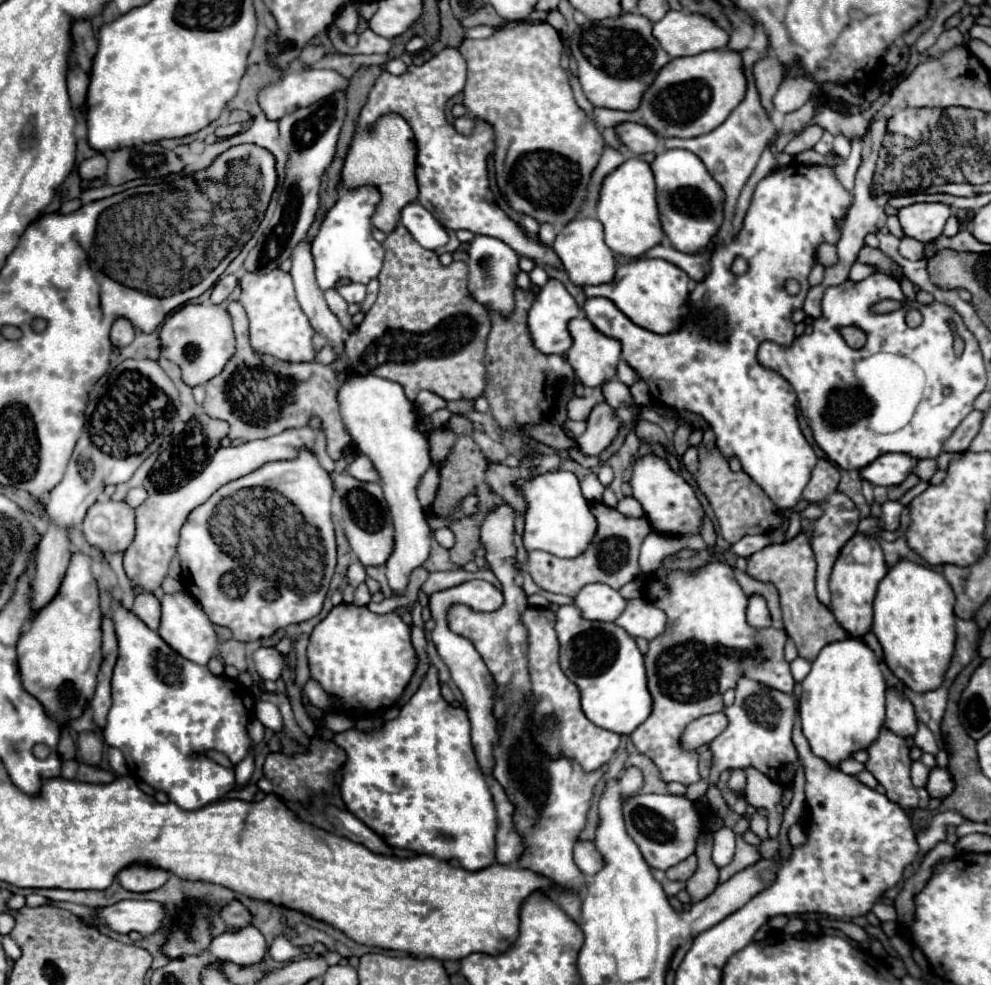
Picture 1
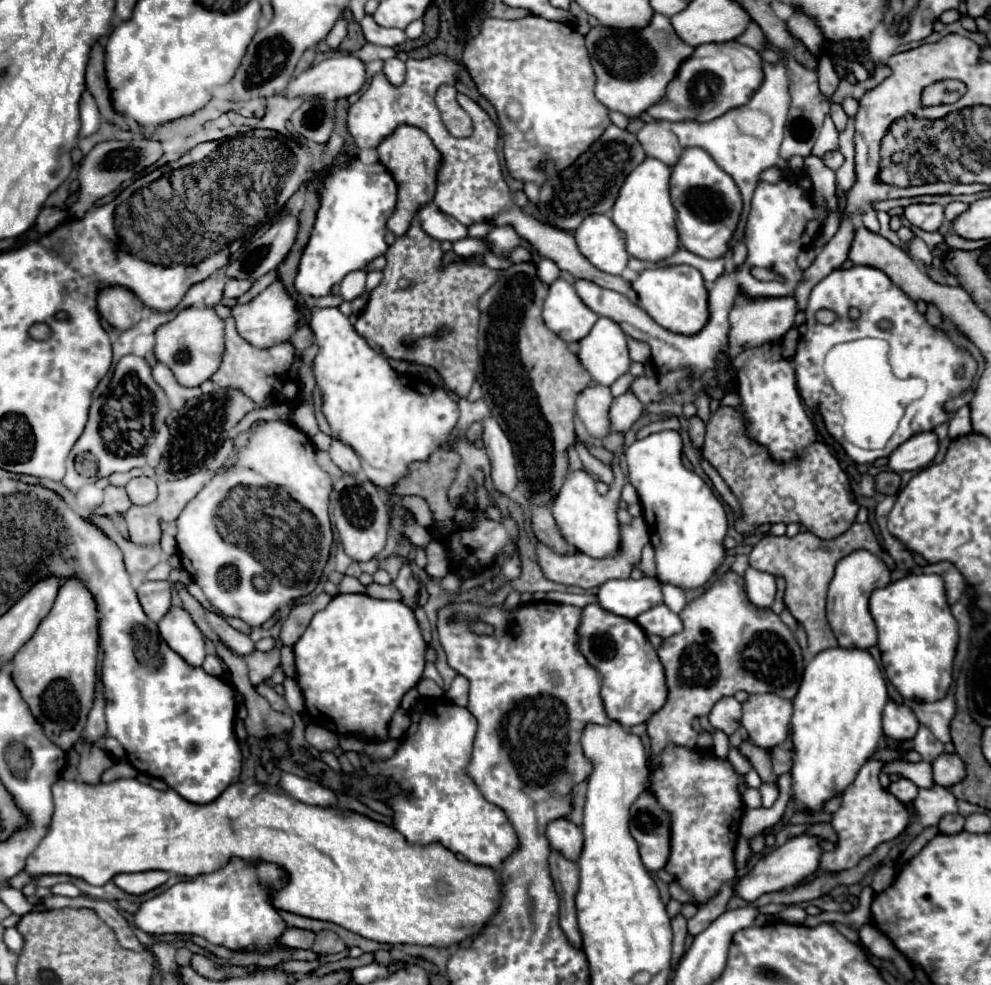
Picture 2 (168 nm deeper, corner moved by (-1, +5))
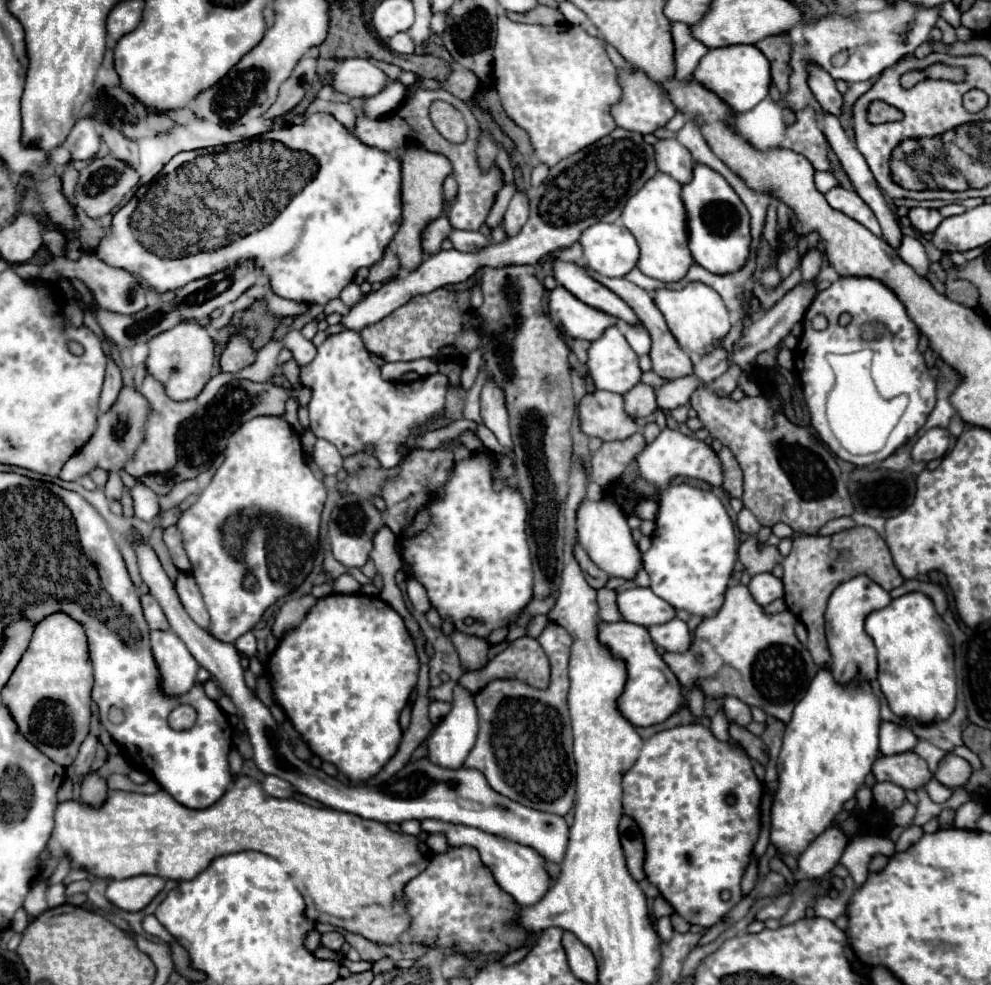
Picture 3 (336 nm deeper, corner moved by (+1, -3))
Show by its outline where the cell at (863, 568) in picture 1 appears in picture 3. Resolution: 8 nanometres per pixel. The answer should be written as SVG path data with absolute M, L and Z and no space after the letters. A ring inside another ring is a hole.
M856 575L844 583L840 583L826 607L826 639L832 653L830 669L838 683L850 683L854 679L876 679L876 645L872 637L864 631L864 619L870 611L882 609L892 601L888 591L884 591L878 583L874 583L868 575ZM856 675L864 677L856 677Z

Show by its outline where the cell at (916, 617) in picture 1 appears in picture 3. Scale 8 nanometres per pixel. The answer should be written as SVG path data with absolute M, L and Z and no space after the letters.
M906 593L884 609L866 617L866 633L878 649L878 681L890 709L900 717L914 717L922 723L946 719L956 703L954 649L948 639L948 625L938 621L938 613L928 595Z

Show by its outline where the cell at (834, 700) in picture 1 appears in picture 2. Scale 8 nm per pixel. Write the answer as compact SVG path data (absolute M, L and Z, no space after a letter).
M826 649L814 655L814 659L806 665L804 677L794 699L794 715L792 715L792 797L798 811L822 813L824 801L842 795L842 791L854 781L862 763L866 763L878 749L878 741L882 739L882 709L888 701L886 681L876 661L868 651L862 649Z

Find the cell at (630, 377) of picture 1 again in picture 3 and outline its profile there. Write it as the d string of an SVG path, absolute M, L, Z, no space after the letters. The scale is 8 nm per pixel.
M624 325L624 337L628 341L628 345L634 349L636 355L648 355L650 351L650 335L648 331L640 325L640 331L636 331L636 327L628 327Z

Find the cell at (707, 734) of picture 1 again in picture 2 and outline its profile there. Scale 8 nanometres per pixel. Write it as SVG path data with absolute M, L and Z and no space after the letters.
M734 697L720 699L710 711L710 723L714 729L722 729L726 735L732 735L740 725L742 705Z

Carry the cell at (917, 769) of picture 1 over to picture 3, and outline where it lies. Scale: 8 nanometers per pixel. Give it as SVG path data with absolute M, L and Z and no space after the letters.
M930 779L930 781L924 785L924 791L928 793L928 797L930 797L934 803L944 803L944 801L952 795L952 789L940 785L936 779Z

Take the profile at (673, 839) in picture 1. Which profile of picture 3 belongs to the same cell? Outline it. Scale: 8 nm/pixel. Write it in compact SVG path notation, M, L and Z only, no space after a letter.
M628 815L622 817L620 821L620 841L626 853L626 863L628 863L628 871L636 881L642 881L644 875L644 859L646 859L646 845L644 845L644 837L640 833L640 827L636 825L636 821Z

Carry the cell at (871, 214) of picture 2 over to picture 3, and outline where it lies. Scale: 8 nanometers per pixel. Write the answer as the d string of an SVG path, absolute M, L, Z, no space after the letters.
M832 187L830 191L824 193L824 197L832 209L856 219L866 229L870 229L876 237L882 237L880 225L872 213L872 209L858 197L856 191L846 191L844 187Z

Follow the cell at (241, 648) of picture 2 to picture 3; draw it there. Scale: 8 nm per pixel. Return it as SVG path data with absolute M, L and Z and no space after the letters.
M180 573L178 575L178 581L176 581L176 593L186 609L186 613L202 627L202 629L208 629L210 627L210 615L204 607L204 601L202 601L202 595L196 587L196 581L192 579L190 573Z

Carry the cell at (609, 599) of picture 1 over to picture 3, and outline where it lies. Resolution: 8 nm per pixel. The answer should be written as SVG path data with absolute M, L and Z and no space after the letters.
M648 587L620 591L616 595L616 607L624 621L644 625L644 627L674 619L674 607L664 599L660 599L658 595L654 595Z

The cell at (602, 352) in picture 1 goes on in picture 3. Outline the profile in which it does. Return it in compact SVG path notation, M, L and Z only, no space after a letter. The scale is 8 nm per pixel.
M616 325L608 327L588 347L588 371L596 389L624 395L640 381L638 355Z

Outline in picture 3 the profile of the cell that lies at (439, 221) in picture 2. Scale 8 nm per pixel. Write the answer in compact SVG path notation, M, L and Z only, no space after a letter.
M450 231L448 239L452 241L454 249L458 251L478 251L480 247L488 245L488 237L482 235L480 231Z

